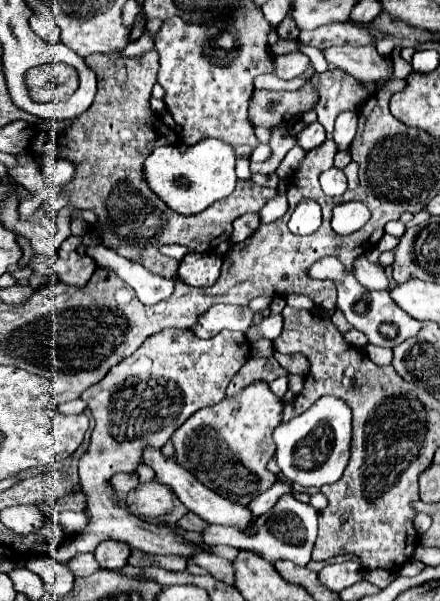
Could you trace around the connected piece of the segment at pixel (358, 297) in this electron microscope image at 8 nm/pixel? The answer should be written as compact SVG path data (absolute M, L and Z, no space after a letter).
M323 257L309 267L309 277L313 279L331 279L337 285L337 309L341 309L347 321L361 333L367 335L371 345L389 345L389 341L399 341L399 335L415 335L421 329L421 321L409 317L397 303L389 297L389 291L369 291L365 289L353 269L347 269L337 257Z

